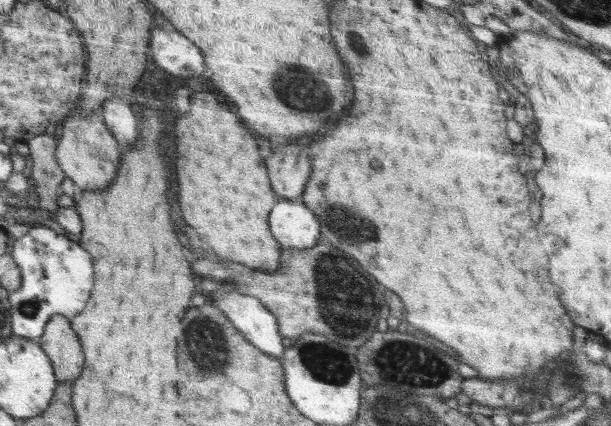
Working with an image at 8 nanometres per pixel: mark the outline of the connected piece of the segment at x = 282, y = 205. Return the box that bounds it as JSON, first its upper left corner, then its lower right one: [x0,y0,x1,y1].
[268,200,321,249]

